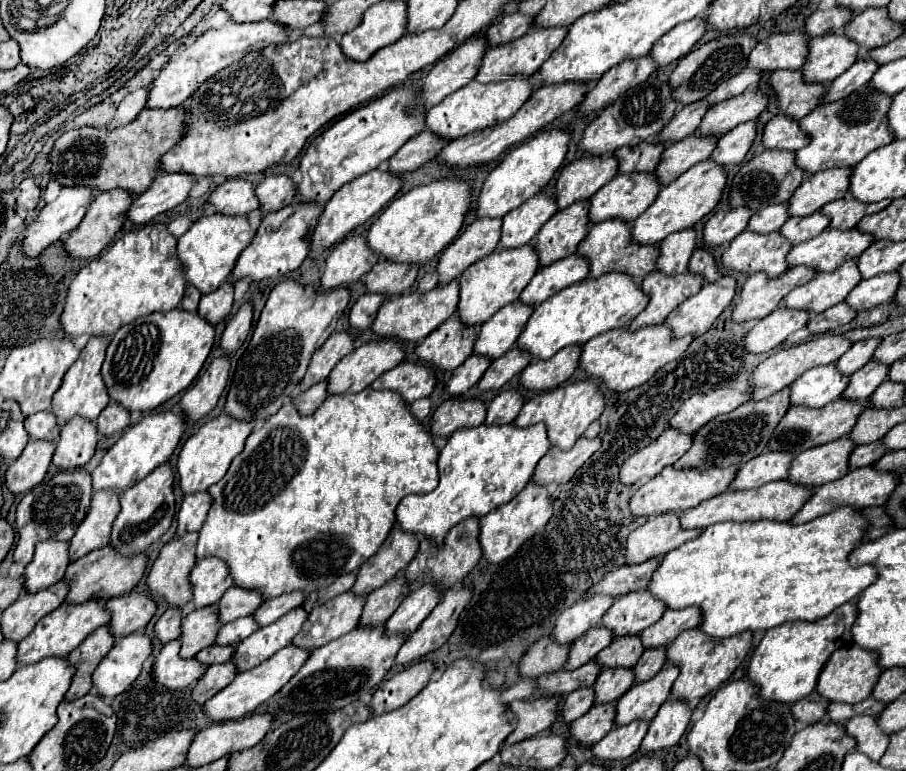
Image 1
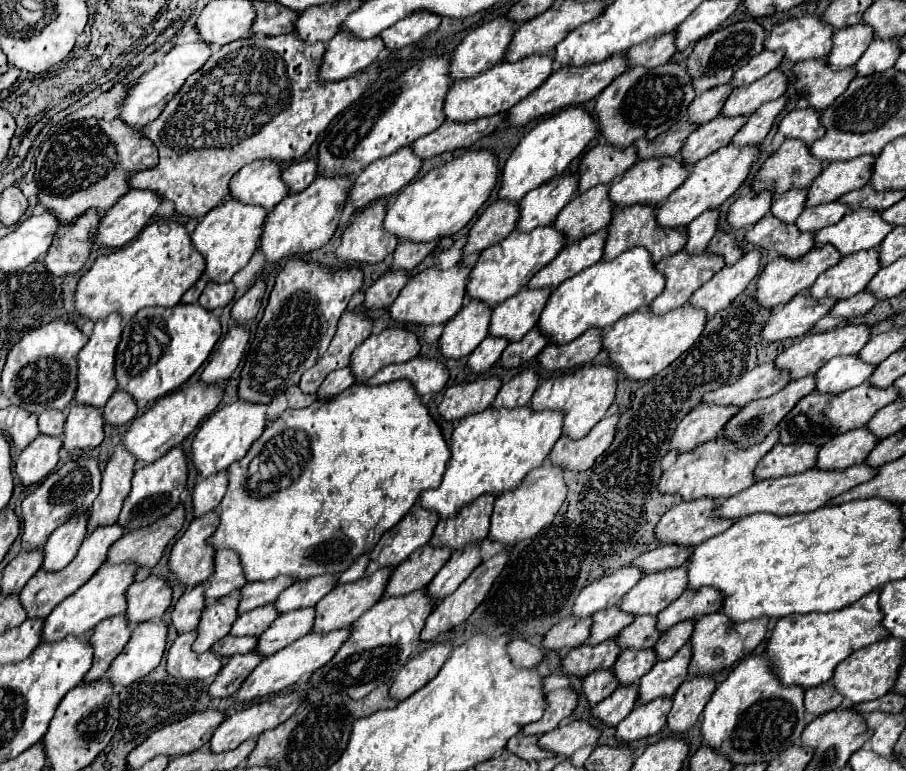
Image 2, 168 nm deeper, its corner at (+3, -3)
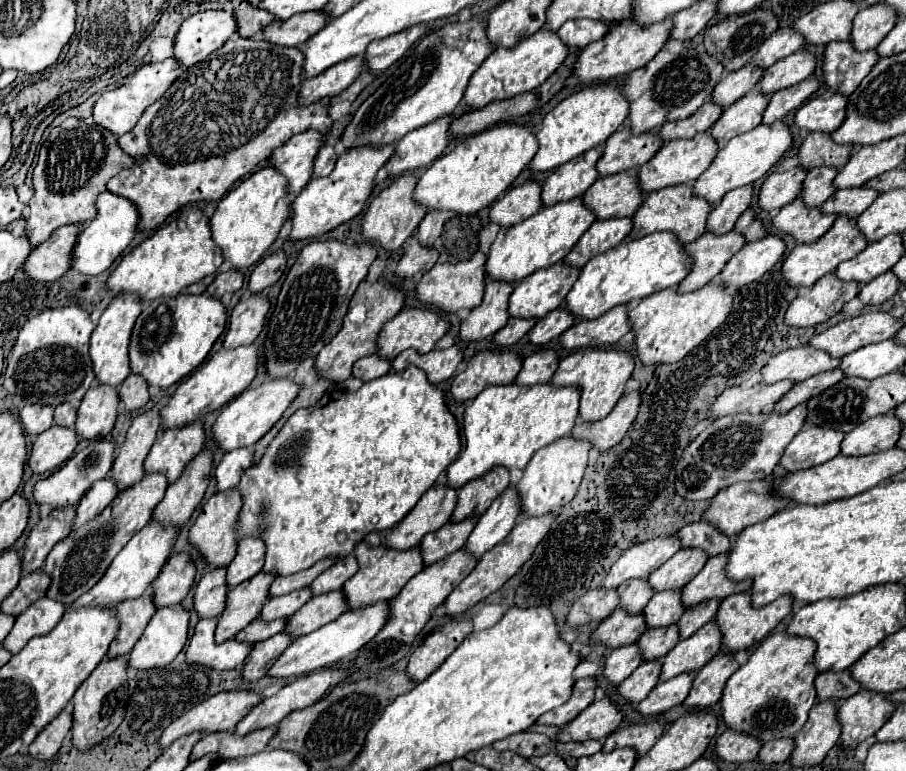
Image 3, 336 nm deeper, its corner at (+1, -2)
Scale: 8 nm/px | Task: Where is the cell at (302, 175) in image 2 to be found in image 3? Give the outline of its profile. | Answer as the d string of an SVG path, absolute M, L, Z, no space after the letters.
M324 145L324 147L318 151L316 159L314 159L314 167L312 167L312 179L326 177L326 175L328 175L328 173L334 169L336 159L338 159L338 155L336 155L334 147Z

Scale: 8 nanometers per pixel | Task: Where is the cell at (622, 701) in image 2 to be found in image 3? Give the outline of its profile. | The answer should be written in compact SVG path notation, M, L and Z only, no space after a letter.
M662 659L644 661L628 679L622 681L622 685L618 685L618 695L628 703L638 705L644 697L648 697L648 693L658 683L660 667L662 667Z

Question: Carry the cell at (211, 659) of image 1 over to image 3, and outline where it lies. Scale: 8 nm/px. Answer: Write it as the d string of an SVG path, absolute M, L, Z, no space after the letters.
M256 619L246 629L238 631L234 639L242 641L242 643L258 643L258 641L264 641L264 639L280 633L284 629L284 625L286 625L286 619L276 619L276 621L270 621L270 623Z

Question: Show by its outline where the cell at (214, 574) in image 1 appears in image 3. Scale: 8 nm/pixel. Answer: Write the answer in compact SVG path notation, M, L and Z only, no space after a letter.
M242 537L236 555L226 567L226 585L232 589L254 577L264 565L264 543L258 537Z

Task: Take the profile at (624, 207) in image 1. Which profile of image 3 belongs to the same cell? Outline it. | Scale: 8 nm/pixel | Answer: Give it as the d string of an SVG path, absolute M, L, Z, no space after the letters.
M698 133L698 137L694 137L694 139L676 139L676 141L664 143L656 151L656 155L638 169L640 189L644 193L650 193L650 191L658 191L662 187L672 187L672 185L682 185L682 183L688 185L688 183L696 181L702 175L702 171L708 169L708 165L716 157L716 151L718 151L718 145L708 133Z

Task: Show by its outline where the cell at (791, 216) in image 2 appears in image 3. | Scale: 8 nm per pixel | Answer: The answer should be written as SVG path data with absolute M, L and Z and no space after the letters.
M830 167L812 169L806 175L806 179L802 183L802 189L800 189L802 203L806 203L808 207L822 205L834 193L834 187L832 187L832 177L834 175L836 175L836 169L830 169Z

